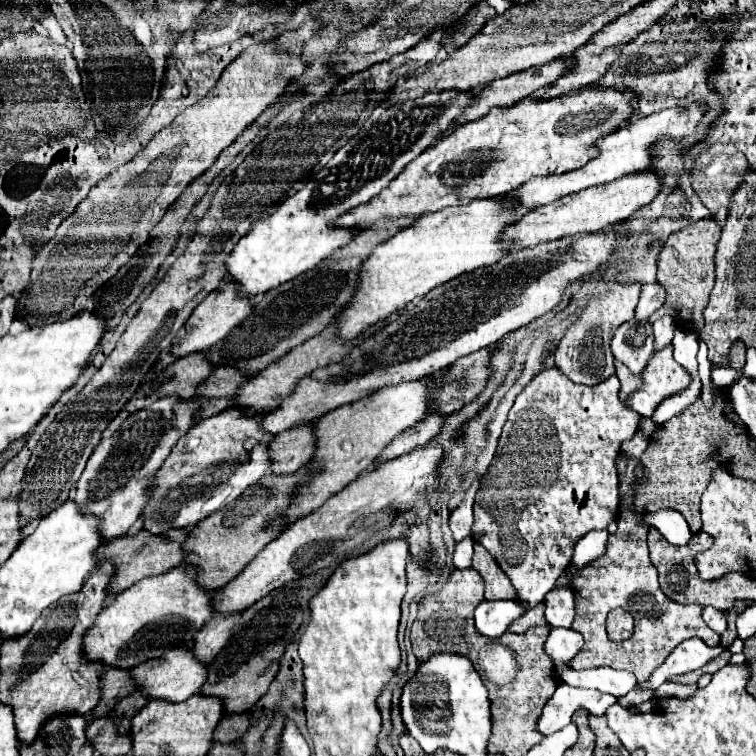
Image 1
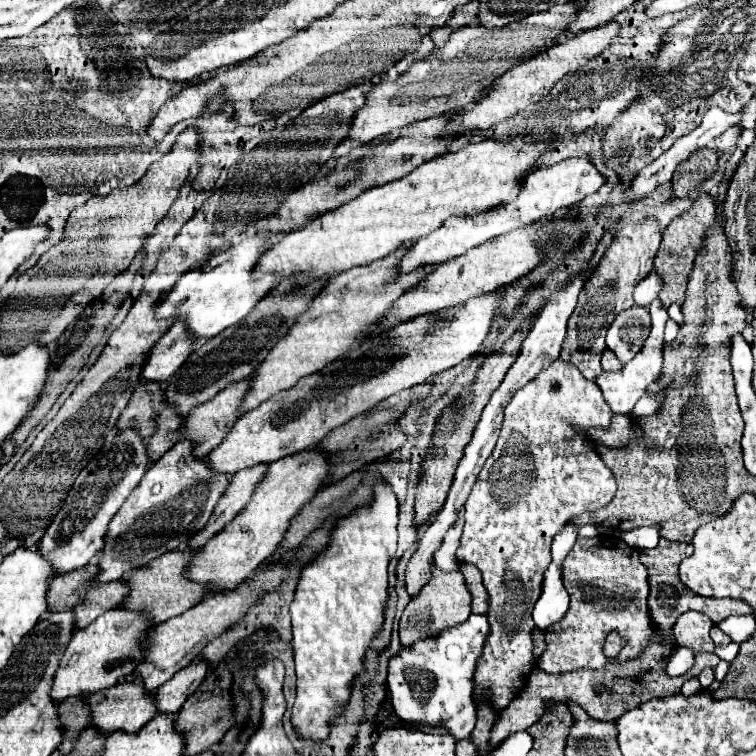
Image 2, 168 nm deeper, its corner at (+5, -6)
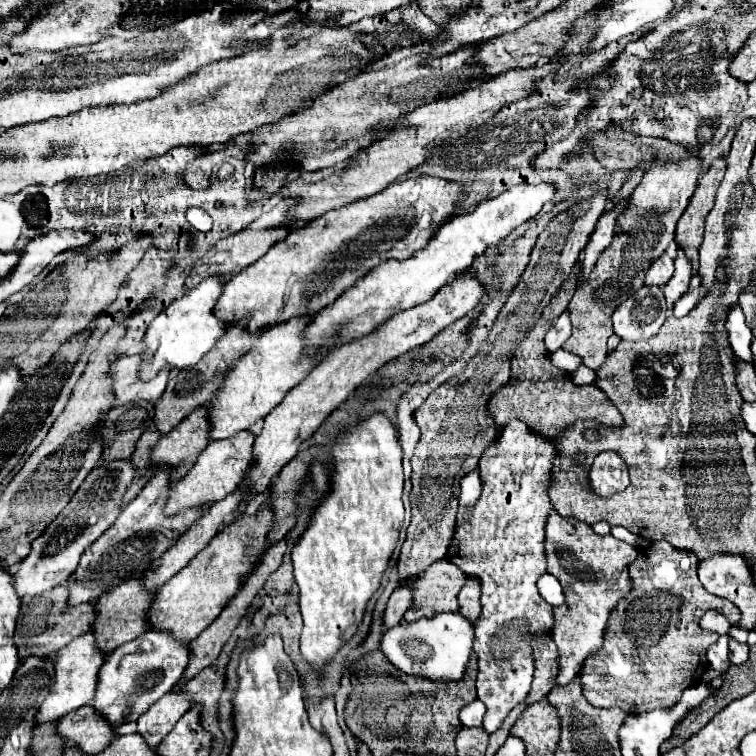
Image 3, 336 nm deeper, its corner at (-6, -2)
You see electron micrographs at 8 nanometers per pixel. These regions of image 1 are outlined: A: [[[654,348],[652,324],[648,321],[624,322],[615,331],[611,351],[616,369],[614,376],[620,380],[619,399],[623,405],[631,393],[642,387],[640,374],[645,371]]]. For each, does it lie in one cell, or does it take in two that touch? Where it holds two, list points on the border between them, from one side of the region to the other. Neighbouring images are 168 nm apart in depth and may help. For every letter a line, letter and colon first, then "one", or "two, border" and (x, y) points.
A: two, border (614, 359), (616, 358), (633, 373), (639, 375)

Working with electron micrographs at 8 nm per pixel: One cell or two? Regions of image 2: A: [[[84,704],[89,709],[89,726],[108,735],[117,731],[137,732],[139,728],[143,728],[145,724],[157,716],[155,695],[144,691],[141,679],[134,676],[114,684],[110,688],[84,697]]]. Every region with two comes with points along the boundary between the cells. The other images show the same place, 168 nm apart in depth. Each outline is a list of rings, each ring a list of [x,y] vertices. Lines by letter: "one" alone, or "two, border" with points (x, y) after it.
A: one

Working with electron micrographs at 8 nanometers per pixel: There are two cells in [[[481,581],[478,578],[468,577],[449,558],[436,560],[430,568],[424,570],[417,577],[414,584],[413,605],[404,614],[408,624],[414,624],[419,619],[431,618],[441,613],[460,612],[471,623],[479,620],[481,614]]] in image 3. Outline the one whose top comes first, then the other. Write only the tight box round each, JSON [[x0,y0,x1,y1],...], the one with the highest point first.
[[404,558,468,624],[458,577,481,623]]

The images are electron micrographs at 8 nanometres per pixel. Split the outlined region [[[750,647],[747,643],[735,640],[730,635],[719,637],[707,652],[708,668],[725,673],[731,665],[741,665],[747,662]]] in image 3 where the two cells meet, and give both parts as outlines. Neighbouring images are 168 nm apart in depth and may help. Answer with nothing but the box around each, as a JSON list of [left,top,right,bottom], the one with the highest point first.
[[706,635,732,673],[728,637,750,665]]

